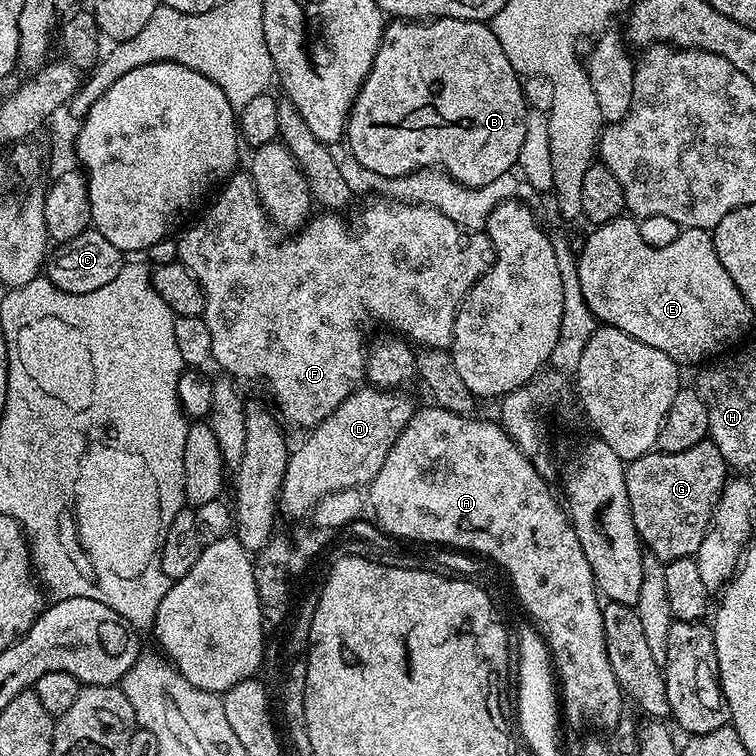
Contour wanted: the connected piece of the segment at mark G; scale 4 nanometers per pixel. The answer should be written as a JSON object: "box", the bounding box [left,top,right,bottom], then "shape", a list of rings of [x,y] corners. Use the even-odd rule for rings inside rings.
{"box":[624,438,730,562],"shape":[[[705,438],[681,452],[653,450],[642,458],[627,461],[624,477],[626,494],[630,498],[630,514],[643,547],[661,562],[695,557],[698,546],[702,546],[702,538],[712,525],[712,515],[722,490],[730,479],[730,466],[722,458],[718,446]]]}

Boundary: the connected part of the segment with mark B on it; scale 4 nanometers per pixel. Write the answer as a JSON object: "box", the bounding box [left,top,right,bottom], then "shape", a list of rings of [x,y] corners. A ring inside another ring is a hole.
{"box":[346,16,530,188],"shape":[[[442,16],[431,22],[409,22],[399,18],[385,23],[382,42],[378,46],[378,54],[372,63],[370,74],[364,80],[356,100],[352,103],[352,113],[348,115],[348,130],[346,145],[351,159],[357,160],[368,170],[374,170],[379,176],[408,176],[419,168],[439,168],[453,176],[460,184],[467,188],[486,186],[486,182],[494,182],[494,178],[502,178],[502,174],[512,172],[517,167],[522,142],[526,138],[526,118],[530,109],[524,100],[524,86],[521,77],[510,66],[510,58],[506,58],[506,50],[494,38],[494,30],[482,20],[459,20]]]}

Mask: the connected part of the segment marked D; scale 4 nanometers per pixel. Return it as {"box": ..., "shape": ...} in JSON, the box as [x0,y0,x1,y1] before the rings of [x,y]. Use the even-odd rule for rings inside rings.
{"box":[278,386,414,517],"shape":[[[376,386],[357,388],[334,414],[311,429],[297,448],[295,445],[291,449],[280,487],[278,508],[283,515],[285,512],[288,516],[307,517],[316,501],[328,493],[371,484],[378,470],[382,470],[390,446],[394,446],[414,411],[411,398],[396,391],[400,390],[381,390]]]}

